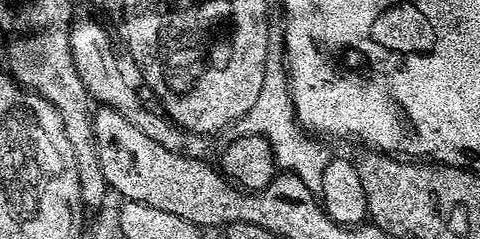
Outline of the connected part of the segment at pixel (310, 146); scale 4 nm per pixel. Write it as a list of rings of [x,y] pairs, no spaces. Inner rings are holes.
[[[272,41],[271,47],[267,50],[265,80],[261,83],[257,104],[253,104],[246,116],[239,119],[237,129],[240,135],[259,134],[263,137],[271,145],[275,165],[280,171],[297,175],[310,190],[319,191],[329,154],[323,151],[324,143],[304,132],[296,119],[295,105],[291,103],[291,90],[287,87],[287,67],[282,41]]]

